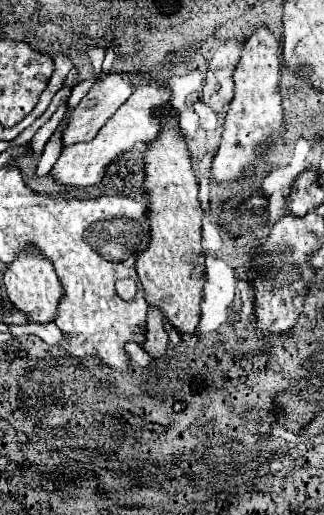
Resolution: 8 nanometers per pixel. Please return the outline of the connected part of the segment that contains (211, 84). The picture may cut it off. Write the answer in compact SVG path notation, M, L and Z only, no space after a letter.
M228 39L216 49L214 57L208 63L204 79L204 99L216 111L222 111L234 97L232 71L234 63L238 63L238 55L240 55L240 41Z

